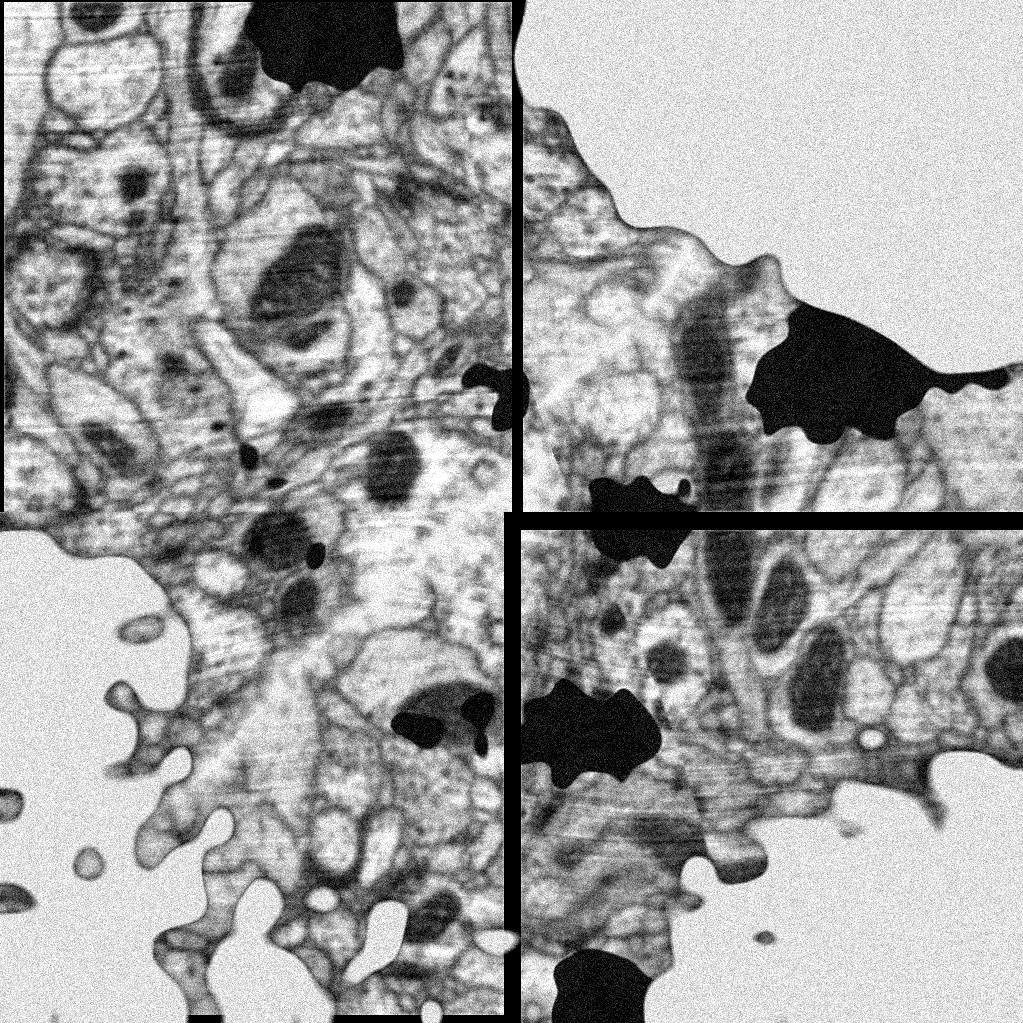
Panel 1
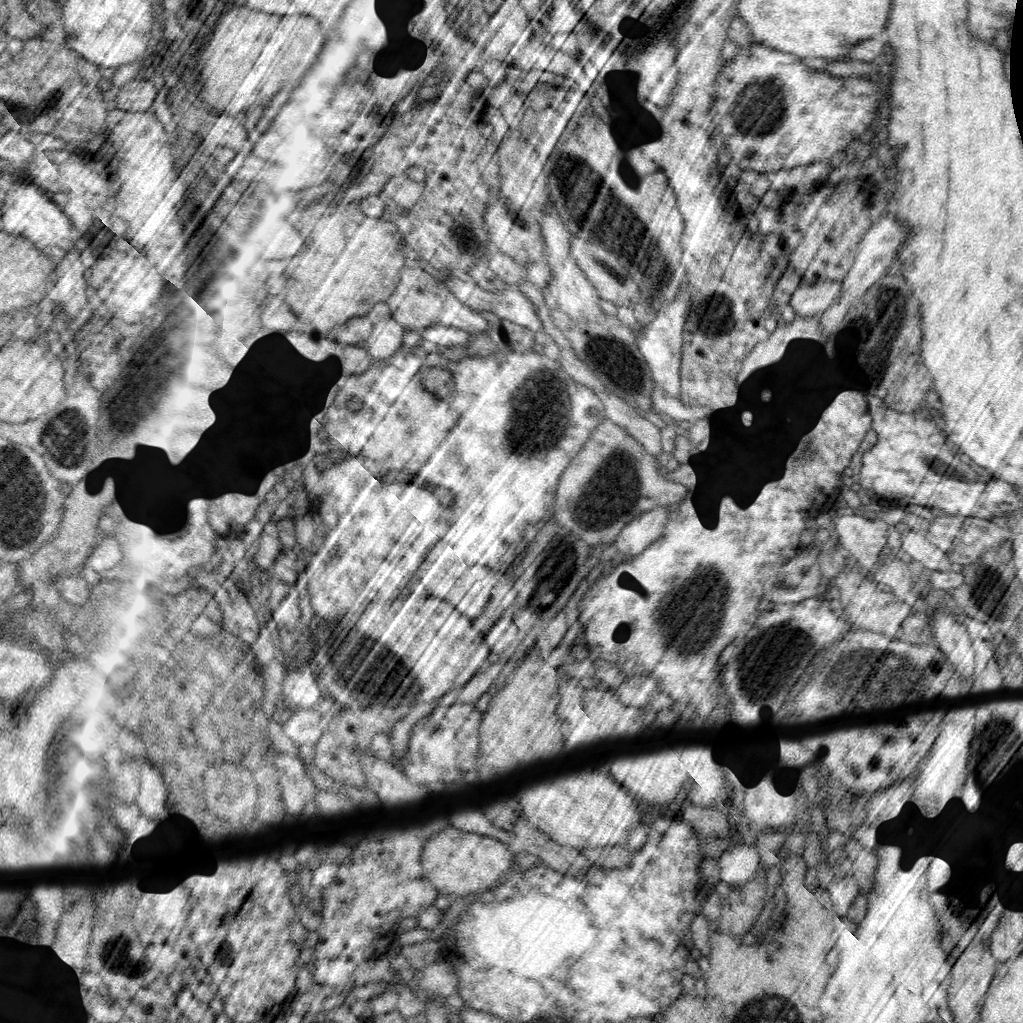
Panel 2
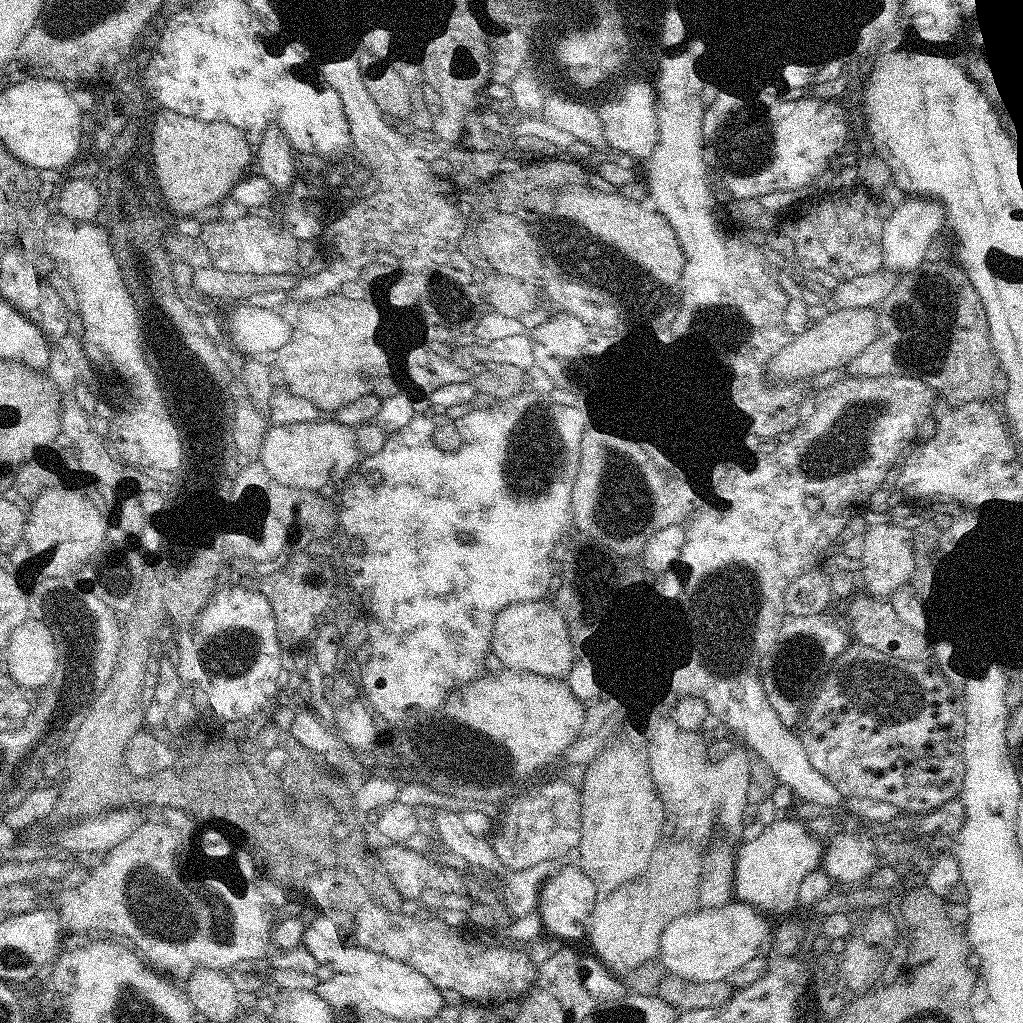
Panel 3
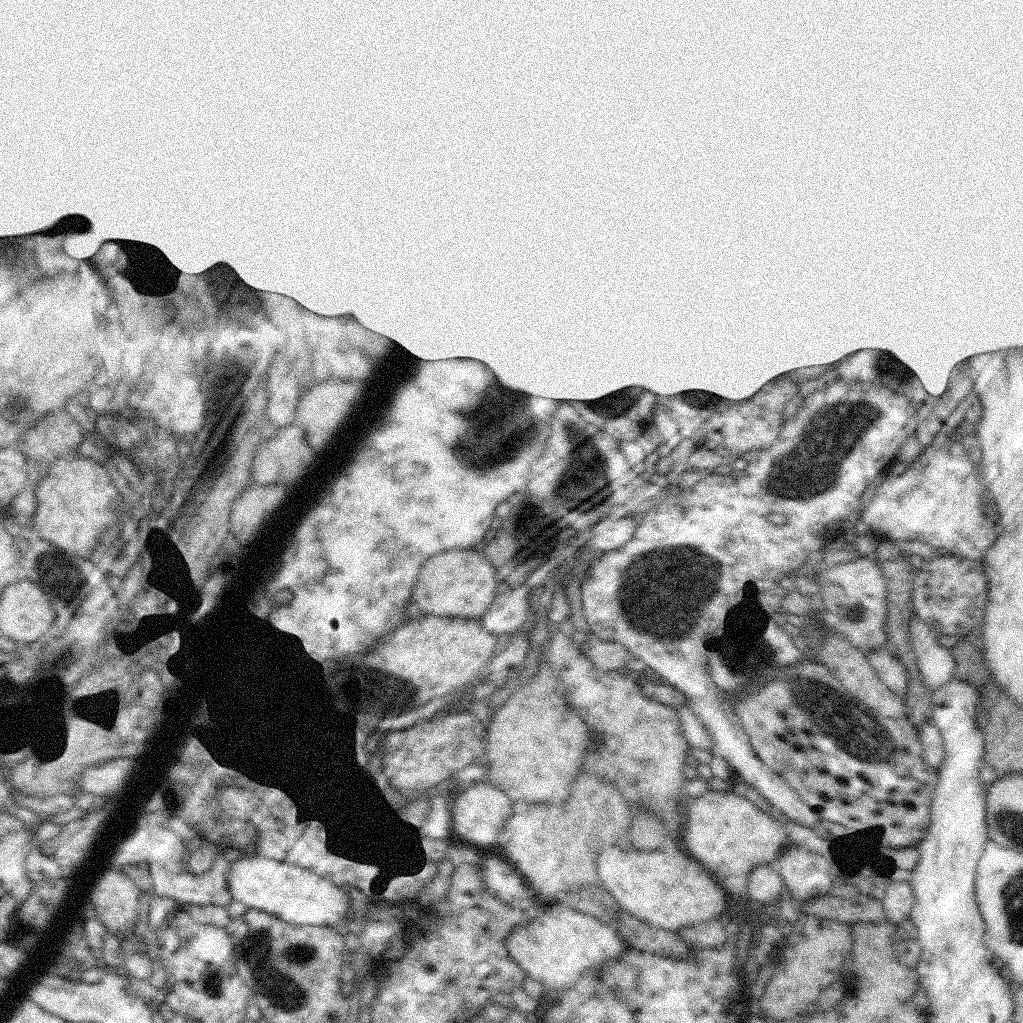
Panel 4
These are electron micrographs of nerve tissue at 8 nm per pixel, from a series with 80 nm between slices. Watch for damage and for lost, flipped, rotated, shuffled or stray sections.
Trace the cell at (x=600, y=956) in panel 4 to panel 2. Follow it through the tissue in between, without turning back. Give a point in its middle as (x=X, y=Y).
(x=460, y=864)

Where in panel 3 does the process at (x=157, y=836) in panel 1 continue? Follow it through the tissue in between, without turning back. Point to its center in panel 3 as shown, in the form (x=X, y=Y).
(x=773, y=868)

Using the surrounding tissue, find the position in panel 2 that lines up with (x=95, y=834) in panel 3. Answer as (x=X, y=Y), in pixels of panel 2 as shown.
(x=32, y=677)

